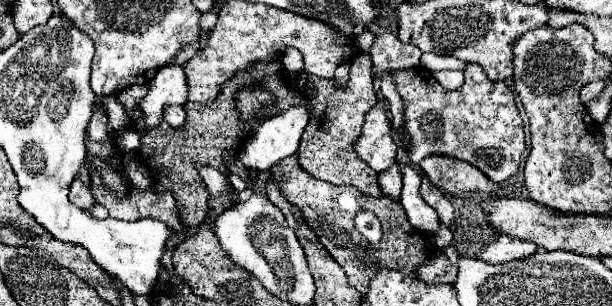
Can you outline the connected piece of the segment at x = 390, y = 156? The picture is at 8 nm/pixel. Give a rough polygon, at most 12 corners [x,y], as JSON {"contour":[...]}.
{"contour":[[384,102],[368,110],[356,154],[376,172],[394,164],[398,146]]}

